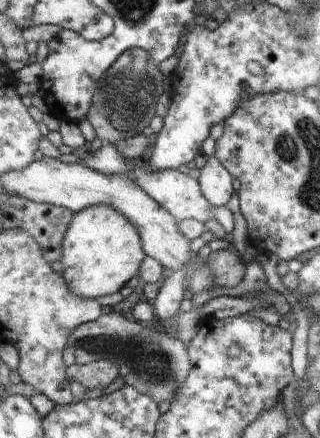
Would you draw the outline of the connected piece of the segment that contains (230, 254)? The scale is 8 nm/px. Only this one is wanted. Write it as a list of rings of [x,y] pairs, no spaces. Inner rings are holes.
[[[231,249],[211,251],[207,263],[216,273],[220,286],[235,287],[244,279],[245,264]]]

